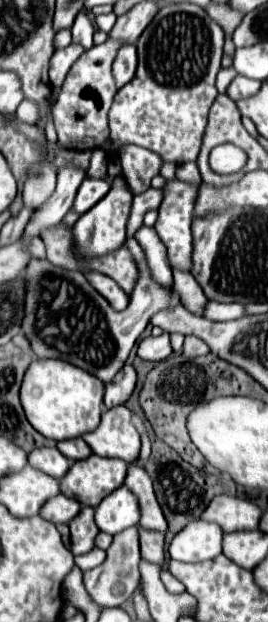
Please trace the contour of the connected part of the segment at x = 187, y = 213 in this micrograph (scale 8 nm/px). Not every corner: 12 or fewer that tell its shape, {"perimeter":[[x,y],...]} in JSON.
{"perimeter":[[166,181],[154,229],[170,267],[192,271],[198,185]]}

